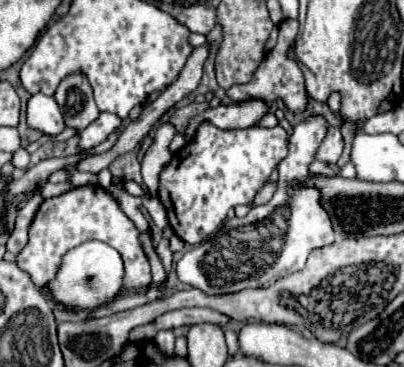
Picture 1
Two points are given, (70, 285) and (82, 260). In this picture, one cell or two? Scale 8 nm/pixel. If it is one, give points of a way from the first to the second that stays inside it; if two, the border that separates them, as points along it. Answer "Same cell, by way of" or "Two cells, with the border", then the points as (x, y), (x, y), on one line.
Same cell, by way of (78, 272)

